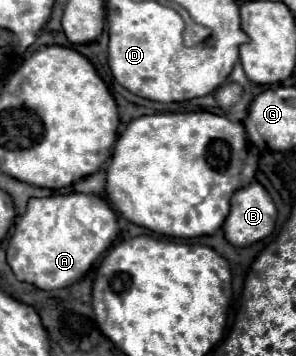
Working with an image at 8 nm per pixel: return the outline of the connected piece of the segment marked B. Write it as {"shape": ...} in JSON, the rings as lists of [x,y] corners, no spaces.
{"shape":[[[253,182],[233,194],[223,232],[233,246],[249,246],[273,232],[275,218],[277,210],[269,192],[259,182]]]}

